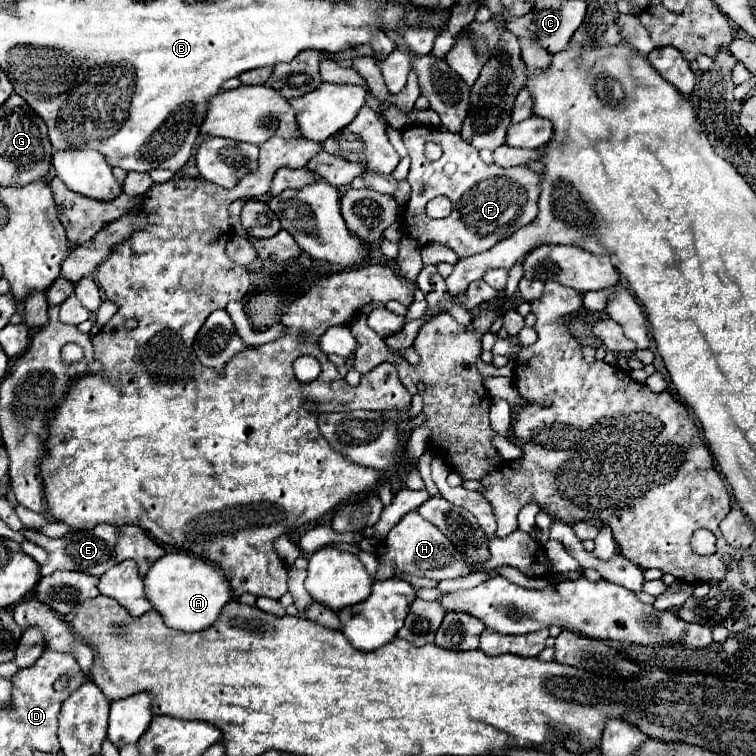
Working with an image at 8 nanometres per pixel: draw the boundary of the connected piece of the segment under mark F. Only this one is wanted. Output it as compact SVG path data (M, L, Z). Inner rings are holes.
M418 125L403 130L401 134L411 156L411 170L407 176L411 184L411 198L401 218L407 224L407 228L401 228L405 236L411 236L421 246L433 242L445 244L455 250L459 258L467 258L493 248L499 240L513 236L519 228L535 220L539 212L537 200L541 192L539 184L543 180L541 174L527 166L501 168L497 164L485 164L477 150L471 148L471 144L461 138L461 134ZM425 142L437 142L443 148L443 156L437 162L429 162L425 158ZM439 194L451 198L453 212L447 218L433 220L425 214L425 204Z

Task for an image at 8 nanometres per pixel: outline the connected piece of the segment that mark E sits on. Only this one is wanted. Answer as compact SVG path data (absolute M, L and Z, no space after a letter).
M99 524L91 530L75 530L75 532L67 532L65 536L61 538L47 538L43 536L41 532L35 532L35 530L27 530L27 528L21 528L21 534L35 542L37 546L45 548L49 558L47 562L43 564L41 568L41 574L47 576L55 570L77 570L77 572L87 572L91 576L101 576L105 574L111 566L131 558L137 562L139 566L139 576L143 578L149 570L149 566L159 560L165 550L145 534L145 530L141 530L139 526L113 526L113 524Z

